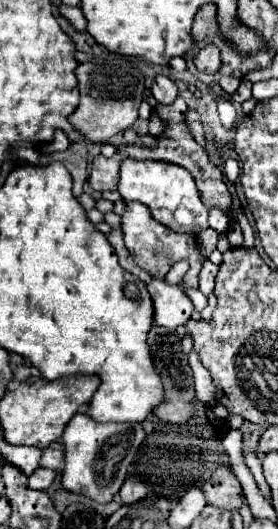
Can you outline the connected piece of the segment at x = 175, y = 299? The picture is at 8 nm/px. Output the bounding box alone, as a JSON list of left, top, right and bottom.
[147,278,193,326]

